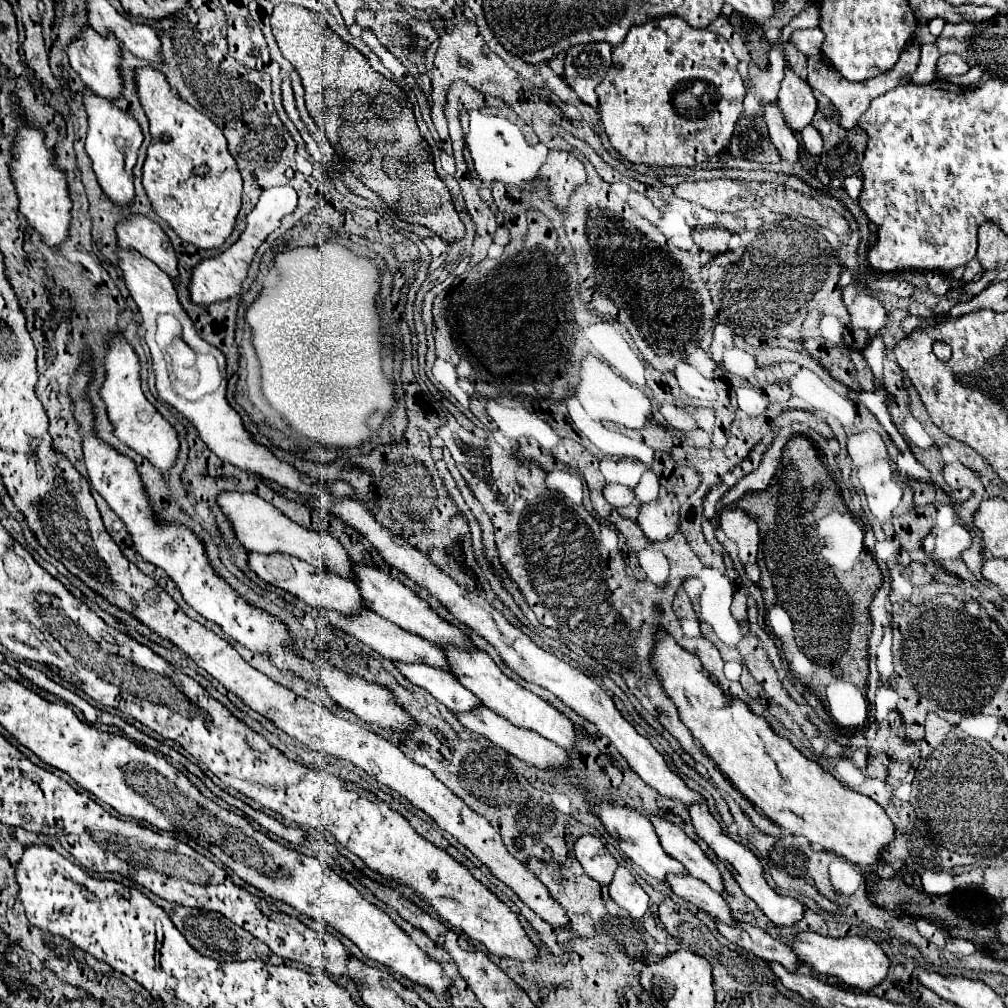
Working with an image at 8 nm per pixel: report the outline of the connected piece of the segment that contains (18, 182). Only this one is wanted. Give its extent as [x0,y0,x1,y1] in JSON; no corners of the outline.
[11,123,71,245]

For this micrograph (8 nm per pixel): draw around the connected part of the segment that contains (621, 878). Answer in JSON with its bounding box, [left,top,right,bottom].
[609,867,649,919]

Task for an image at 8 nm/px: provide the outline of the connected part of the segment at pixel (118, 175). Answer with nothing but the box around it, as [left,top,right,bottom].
[83,91,143,205]

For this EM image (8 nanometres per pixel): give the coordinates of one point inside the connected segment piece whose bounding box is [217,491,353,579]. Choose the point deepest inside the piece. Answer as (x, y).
(259, 526)

